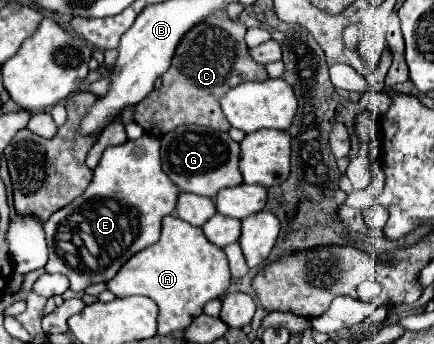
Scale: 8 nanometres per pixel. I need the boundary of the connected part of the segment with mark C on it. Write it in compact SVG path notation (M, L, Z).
M210 16L210 20L204 20L192 28L182 40L182 46L178 46L172 66L162 76L162 86L150 92L150 96L136 106L134 122L140 124L146 134L158 138L182 124L198 124L228 132L230 122L226 122L226 116L220 108L220 98L242 82L268 80L266 68L252 60L244 34L246 26L242 22L218 16Z

